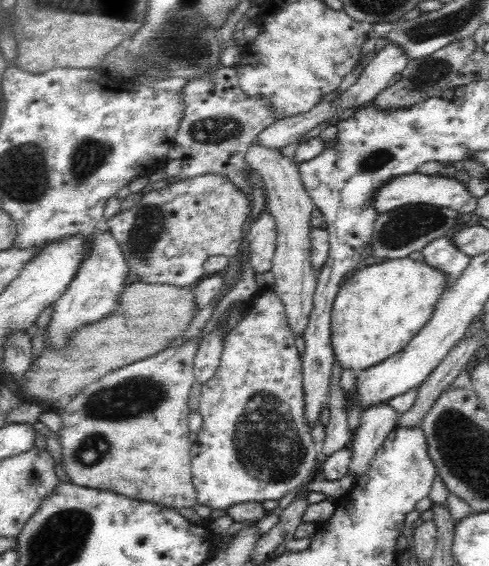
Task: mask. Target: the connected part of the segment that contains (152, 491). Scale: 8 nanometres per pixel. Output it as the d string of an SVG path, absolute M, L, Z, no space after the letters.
M195 340L185 342L179 349L165 349L153 357L147 359L140 359L133 365L127 365L123 369L117 369L109 375L105 375L105 379L99 379L97 383L91 383L89 387L85 387L79 395L67 404L67 407L56 410L61 418L61 429L58 432L58 442L61 446L62 467L66 473L67 482L73 485L93 488L96 490L117 492L119 495L125 497L161 504L167 508L181 509L182 507L195 507L199 505L197 499L197 492L194 488L191 476L190 467L190 451L193 446L189 441L189 425L187 424L187 415L189 415L189 407L187 406L189 389L195 380L194 376L194 357L196 356L197 343Z

